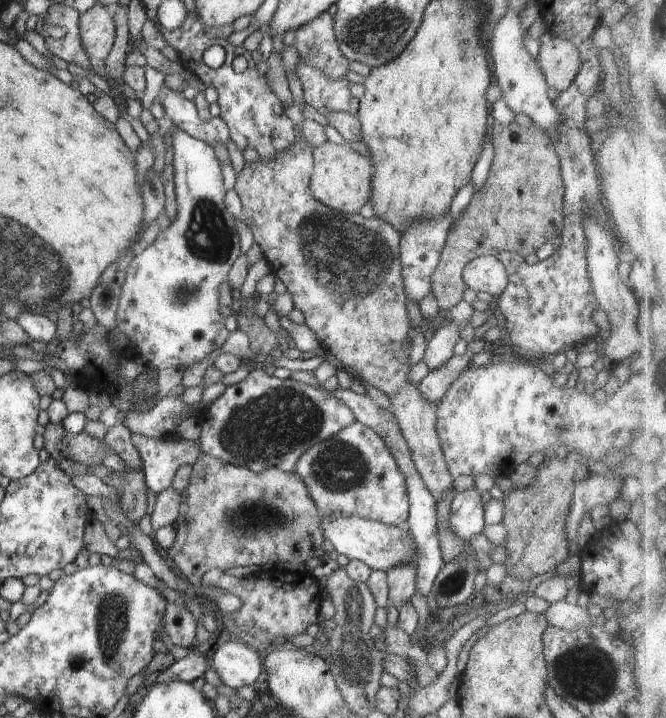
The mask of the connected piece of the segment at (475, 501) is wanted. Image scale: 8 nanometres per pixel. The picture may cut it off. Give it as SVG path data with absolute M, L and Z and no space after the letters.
M479 489L457 491L451 502L449 523L451 531L469 543L470 539L485 529L484 504Z

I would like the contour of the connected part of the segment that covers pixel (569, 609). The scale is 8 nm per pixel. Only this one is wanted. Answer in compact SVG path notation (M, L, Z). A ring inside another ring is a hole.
M565 599L551 603L543 614L551 627L567 631L576 631L582 627L593 625L587 609L582 609L577 604L569 603Z

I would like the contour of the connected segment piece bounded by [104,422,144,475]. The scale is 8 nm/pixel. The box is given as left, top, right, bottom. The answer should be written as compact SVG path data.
M118 422L107 431L104 441L110 445L113 452L126 463L130 470L144 475L144 465L140 454L135 450L136 447L133 446L131 433L124 424Z

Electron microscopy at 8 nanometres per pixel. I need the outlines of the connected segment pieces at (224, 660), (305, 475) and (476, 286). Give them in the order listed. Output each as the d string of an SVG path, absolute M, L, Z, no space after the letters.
M223 638L210 656L208 666L219 674L224 685L237 691L241 686L258 680L264 667L262 656L242 642Z
M356 421L330 438L310 447L291 470L305 482L322 519L342 516L370 519L405 527L409 496L405 476L383 438L369 426Z
M482 255L463 268L463 281L475 292L488 292L496 298L506 288L508 275L495 255Z

